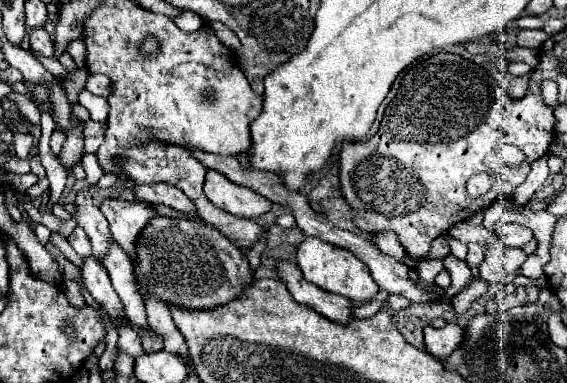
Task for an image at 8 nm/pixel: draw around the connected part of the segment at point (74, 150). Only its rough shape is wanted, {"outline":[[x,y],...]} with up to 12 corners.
{"outline":[[68,130],[58,158],[70,168],[84,154],[82,132]]}

